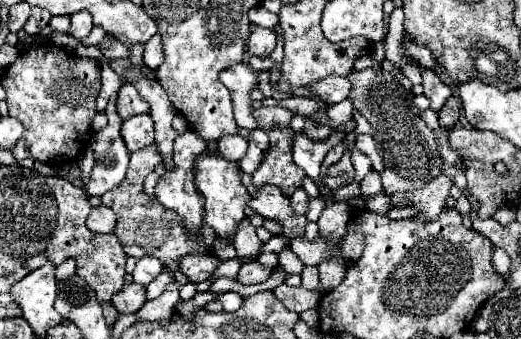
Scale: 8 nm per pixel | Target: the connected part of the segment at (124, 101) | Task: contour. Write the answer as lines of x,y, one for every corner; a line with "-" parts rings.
123,85
119,89
119,99
117,99
117,113
119,117
125,121
133,115
141,115
141,113
147,113
149,107
147,107
147,101
143,101
137,93
137,89
133,85

